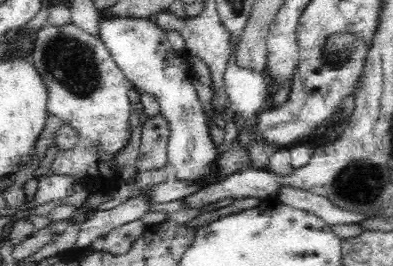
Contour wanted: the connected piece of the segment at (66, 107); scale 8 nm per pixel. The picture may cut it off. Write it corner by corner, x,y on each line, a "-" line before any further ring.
73,22
63,26
47,24
34,38
30,61
47,87
47,112
80,133
80,143
74,149
58,151
51,165
52,173
83,183
89,193
112,195
114,183
118,181
112,159
130,139
128,117
133,112
128,101
126,76
118,69
104,43

